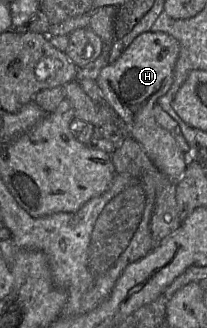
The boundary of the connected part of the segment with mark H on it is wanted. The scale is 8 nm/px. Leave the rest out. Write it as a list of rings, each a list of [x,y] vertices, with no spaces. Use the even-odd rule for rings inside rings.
[[[164,32],[141,33],[116,62],[104,67],[96,80],[106,102],[121,117],[129,135],[143,148],[155,166],[175,183],[185,174],[186,154],[179,148],[174,136],[155,120],[153,107],[173,82],[173,71],[180,52],[179,42]]]

